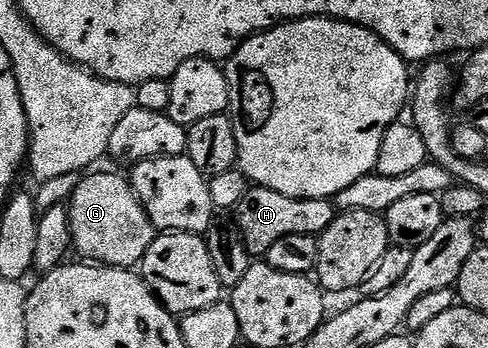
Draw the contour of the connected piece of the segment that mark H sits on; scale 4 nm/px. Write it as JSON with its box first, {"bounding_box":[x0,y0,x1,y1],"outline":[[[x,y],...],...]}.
{"bounding_box":[232,186,336,257],"outline":[[[251,186],[242,200],[232,208],[233,226],[246,243],[251,256],[265,257],[268,249],[280,241],[280,237],[293,235],[319,236],[332,225],[336,207],[328,199],[293,199],[284,193],[276,193],[267,187]]]}

